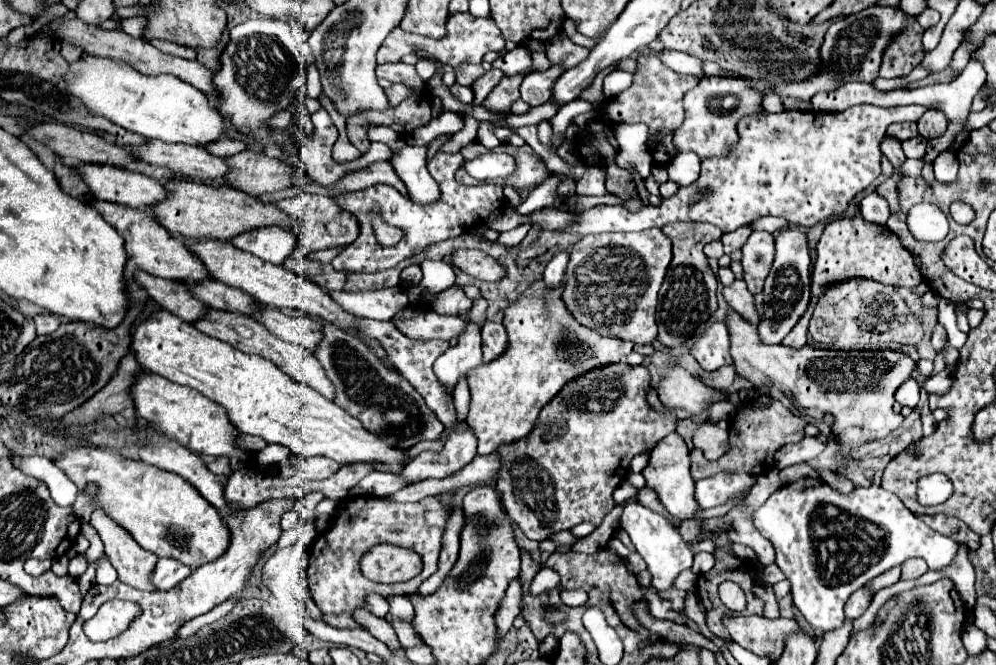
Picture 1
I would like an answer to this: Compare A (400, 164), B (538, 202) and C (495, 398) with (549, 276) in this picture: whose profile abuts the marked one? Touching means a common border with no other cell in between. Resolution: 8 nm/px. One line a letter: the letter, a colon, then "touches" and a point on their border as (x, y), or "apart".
A: apart
B: apart
C: touches (547, 286)

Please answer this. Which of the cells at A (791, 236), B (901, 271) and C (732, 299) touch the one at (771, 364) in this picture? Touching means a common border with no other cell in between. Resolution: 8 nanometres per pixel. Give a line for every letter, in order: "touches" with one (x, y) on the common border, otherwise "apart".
A: touches (761, 339)
B: touches (792, 346)
C: touches (741, 315)

